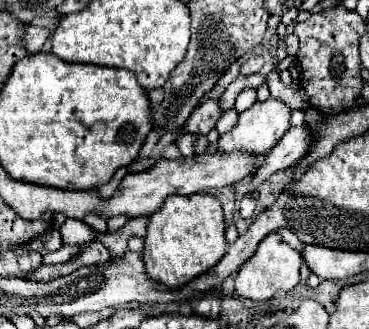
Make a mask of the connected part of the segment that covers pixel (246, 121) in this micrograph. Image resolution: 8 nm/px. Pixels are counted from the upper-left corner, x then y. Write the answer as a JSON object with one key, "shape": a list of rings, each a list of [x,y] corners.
{"shape":[[[268,98],[266,102],[256,102],[252,108],[240,112],[240,120],[230,132],[220,136],[218,152],[230,154],[238,150],[238,152],[250,152],[252,156],[266,156],[288,128],[290,128],[290,108],[284,102],[276,98]]]}

